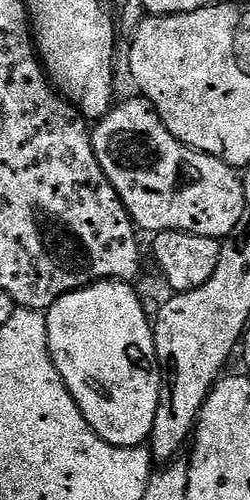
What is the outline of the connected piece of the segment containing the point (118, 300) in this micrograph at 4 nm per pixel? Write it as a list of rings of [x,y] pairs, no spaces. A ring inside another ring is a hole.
[[[102,280],[66,293],[46,312],[48,349],[62,382],[66,382],[86,422],[115,448],[138,448],[151,437],[160,401],[160,363],[154,346],[153,321],[144,312],[139,291],[132,287],[122,280]]]

